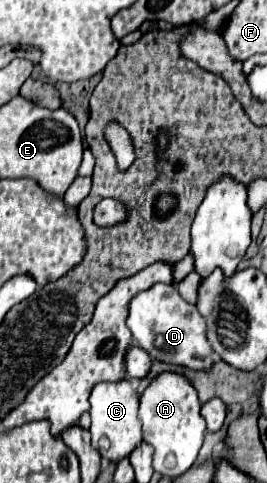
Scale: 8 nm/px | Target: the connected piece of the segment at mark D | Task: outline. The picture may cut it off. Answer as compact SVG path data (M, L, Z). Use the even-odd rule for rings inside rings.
M159 284L143 294L137 294L131 300L127 326L135 338L135 344L143 348L153 360L203 372L209 372L217 360L215 350L207 340L205 318L193 304L185 302L171 284Z

